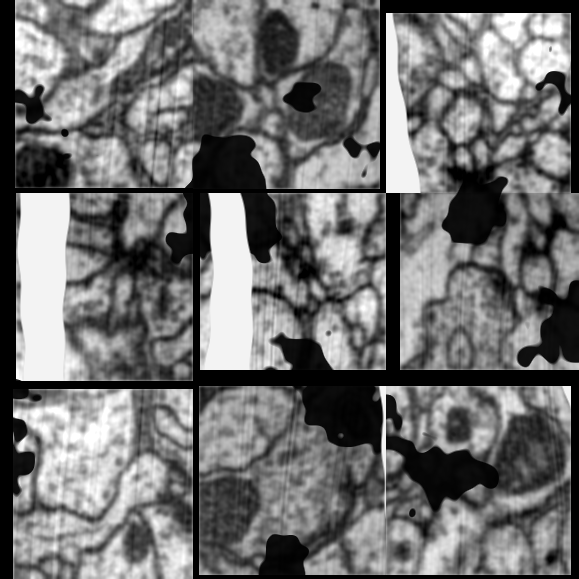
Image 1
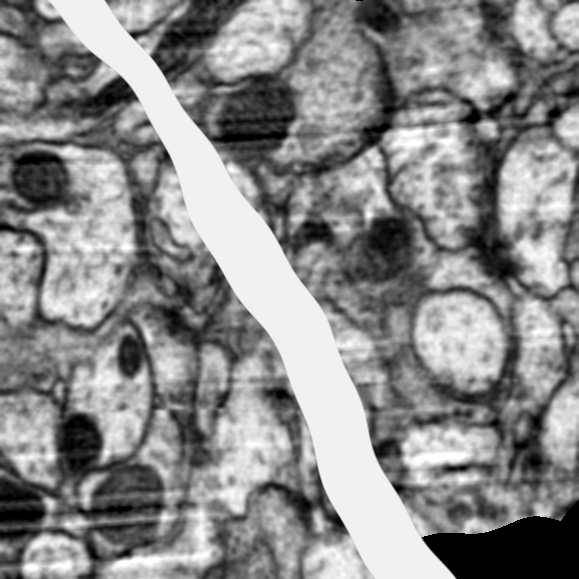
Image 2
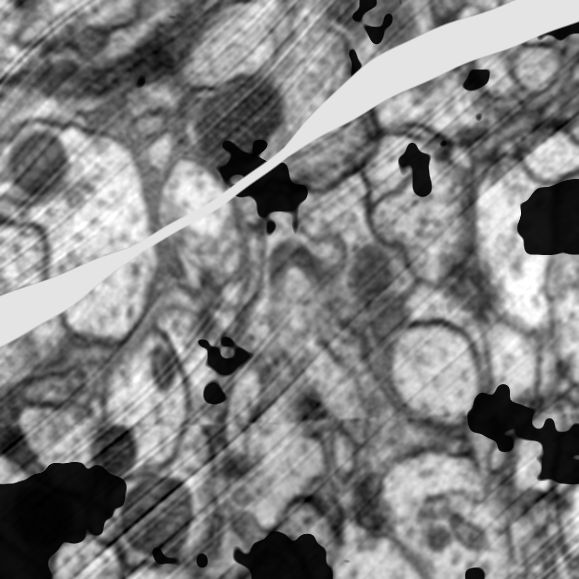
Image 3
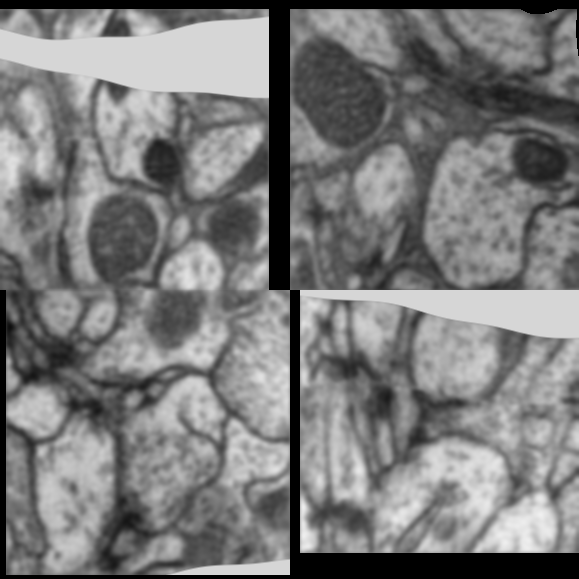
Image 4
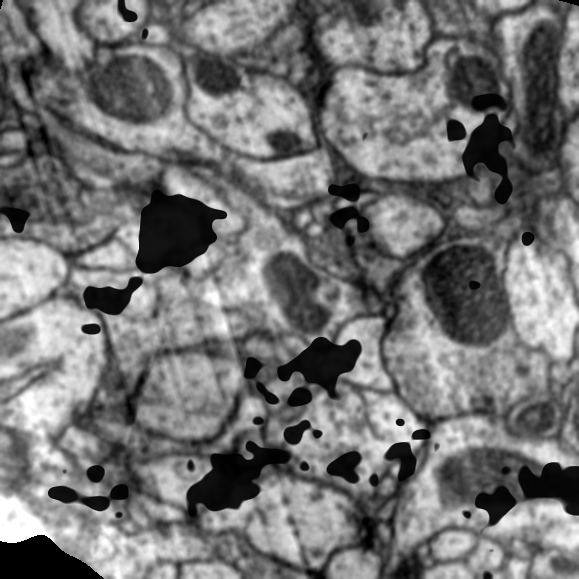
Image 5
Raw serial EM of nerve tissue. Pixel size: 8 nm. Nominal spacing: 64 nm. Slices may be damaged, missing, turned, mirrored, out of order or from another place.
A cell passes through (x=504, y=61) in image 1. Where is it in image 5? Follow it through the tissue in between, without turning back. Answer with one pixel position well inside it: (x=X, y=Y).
(x=453, y=543)

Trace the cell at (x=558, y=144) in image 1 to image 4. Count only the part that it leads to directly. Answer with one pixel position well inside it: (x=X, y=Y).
(x=41, y=408)

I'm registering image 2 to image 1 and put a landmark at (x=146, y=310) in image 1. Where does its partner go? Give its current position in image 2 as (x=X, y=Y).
(x=521, y=495)

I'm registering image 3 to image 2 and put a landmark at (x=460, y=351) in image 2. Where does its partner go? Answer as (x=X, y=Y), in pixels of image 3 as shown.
(x=436, y=388)

